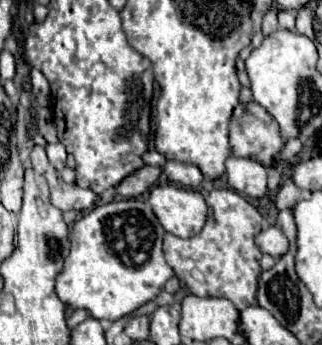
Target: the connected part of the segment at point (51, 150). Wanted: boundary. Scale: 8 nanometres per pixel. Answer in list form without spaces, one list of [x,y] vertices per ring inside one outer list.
[[[57,142],[57,144],[47,144],[45,152],[47,152],[47,156],[49,156],[49,162],[57,168],[57,172],[61,172],[61,170],[65,168],[65,158],[67,158],[67,152],[65,152],[63,144],[61,144],[61,142]]]

